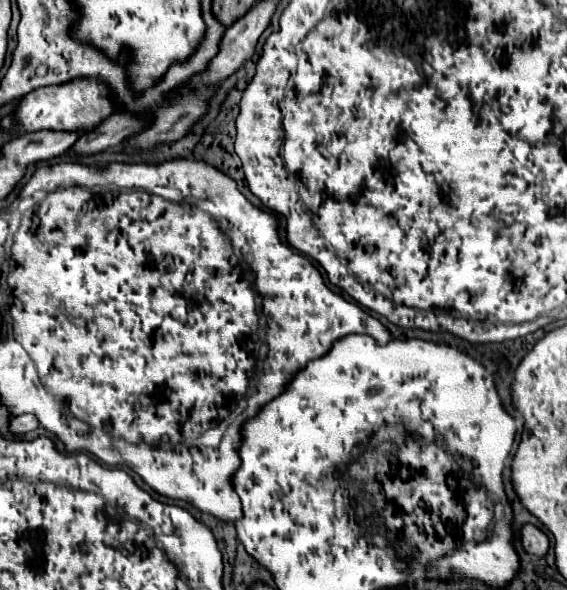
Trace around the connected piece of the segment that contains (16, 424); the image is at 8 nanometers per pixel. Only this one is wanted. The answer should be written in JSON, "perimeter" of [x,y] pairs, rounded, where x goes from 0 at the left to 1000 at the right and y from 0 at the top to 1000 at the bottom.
{"perimeter":[[[35,703],[35,707],[25,707],[18,717],[14,717],[14,727],[21,737],[42,737],[49,731],[60,731],[67,724],[67,717],[53,707],[53,703]]]}

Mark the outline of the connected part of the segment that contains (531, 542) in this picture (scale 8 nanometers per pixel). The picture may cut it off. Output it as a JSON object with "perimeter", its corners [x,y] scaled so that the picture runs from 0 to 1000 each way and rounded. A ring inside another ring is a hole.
{"perimeter":[[[924,890],[917,897],[917,920],[931,941],[959,944],[966,934],[966,910],[942,890]]]}

